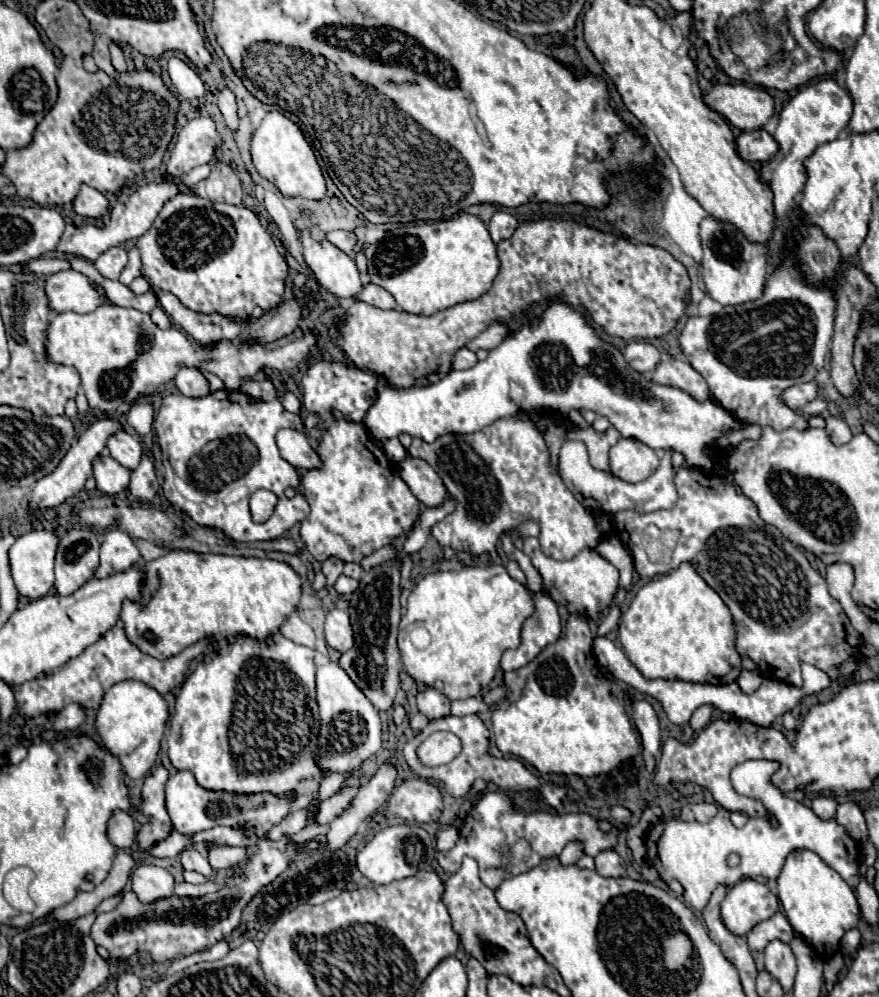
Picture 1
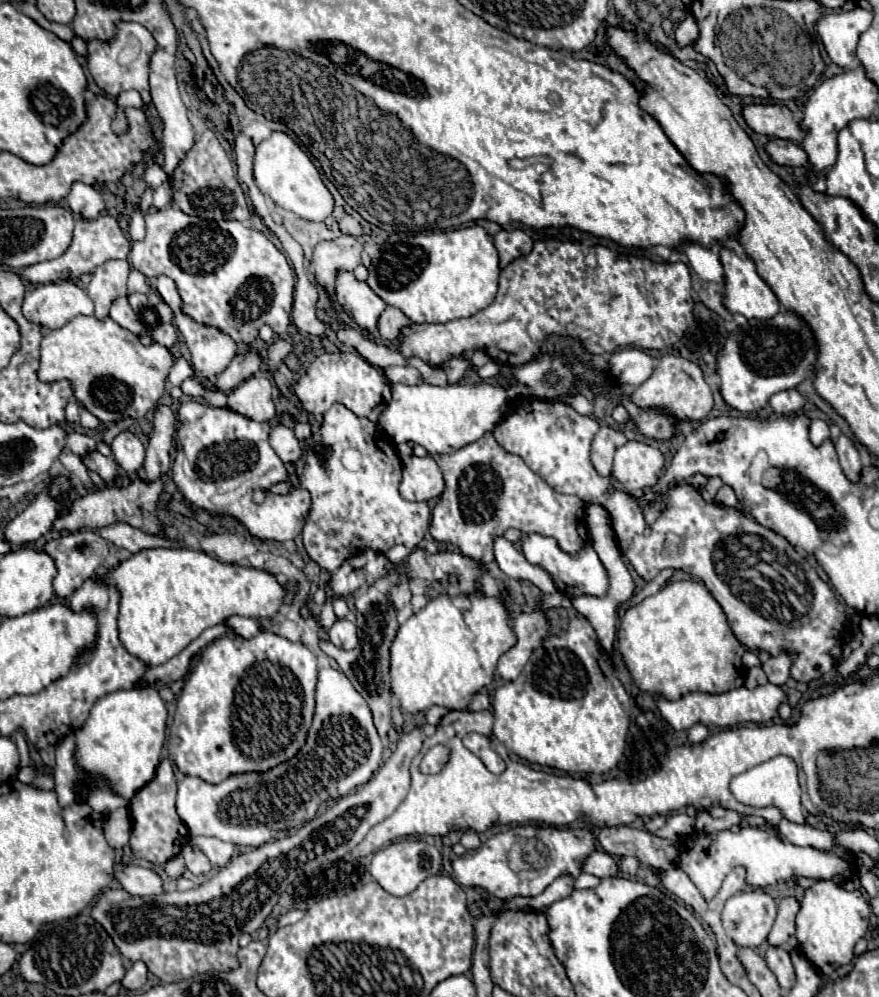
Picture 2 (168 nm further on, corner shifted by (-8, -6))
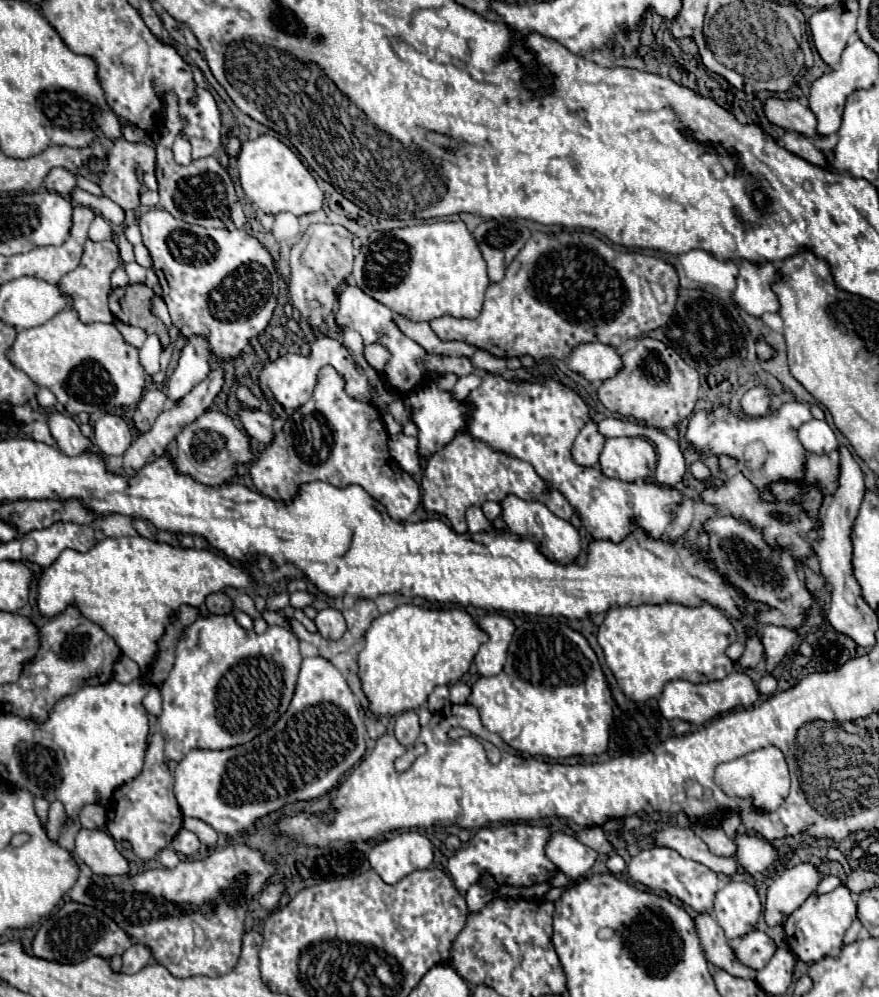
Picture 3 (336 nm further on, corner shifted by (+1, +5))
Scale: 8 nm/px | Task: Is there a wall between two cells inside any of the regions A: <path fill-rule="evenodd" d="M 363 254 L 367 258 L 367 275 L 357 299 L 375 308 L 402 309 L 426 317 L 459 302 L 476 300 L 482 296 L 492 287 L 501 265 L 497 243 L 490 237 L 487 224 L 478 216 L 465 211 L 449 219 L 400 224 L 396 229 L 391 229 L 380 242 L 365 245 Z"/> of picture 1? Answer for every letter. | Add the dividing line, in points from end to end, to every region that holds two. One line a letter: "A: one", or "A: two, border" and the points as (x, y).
A: two, border (366, 280), (381, 285), (395, 299), (399, 308)

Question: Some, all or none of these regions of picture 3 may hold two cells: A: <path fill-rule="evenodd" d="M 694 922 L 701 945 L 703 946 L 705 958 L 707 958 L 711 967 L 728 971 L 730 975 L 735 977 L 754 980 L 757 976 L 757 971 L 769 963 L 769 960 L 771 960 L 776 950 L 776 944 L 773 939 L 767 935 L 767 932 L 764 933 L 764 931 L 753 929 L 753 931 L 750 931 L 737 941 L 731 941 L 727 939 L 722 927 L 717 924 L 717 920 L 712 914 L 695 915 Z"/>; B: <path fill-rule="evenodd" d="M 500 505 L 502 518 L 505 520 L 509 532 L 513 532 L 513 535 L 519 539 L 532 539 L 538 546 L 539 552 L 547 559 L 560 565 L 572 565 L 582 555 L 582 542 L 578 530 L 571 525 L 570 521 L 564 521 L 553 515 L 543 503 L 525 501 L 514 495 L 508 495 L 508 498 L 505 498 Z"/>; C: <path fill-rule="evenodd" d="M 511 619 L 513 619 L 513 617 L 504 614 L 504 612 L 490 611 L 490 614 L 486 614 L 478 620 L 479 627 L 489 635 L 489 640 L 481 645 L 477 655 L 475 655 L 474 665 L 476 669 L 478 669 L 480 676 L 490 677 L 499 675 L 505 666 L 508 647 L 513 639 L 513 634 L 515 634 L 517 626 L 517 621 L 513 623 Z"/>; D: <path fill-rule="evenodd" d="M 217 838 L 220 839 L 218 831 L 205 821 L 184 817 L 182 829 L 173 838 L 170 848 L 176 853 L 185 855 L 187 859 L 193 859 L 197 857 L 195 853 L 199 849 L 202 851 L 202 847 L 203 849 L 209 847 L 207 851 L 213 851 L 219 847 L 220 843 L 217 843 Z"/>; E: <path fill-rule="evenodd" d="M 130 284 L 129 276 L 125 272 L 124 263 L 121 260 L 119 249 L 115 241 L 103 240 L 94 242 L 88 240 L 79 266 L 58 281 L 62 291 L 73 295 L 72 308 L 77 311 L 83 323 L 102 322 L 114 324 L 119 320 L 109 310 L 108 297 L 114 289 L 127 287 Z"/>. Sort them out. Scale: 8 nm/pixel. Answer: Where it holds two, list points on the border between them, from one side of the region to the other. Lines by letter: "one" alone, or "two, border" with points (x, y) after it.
A: two, border (733, 941), (732, 945), (736, 956), (745, 965), (757, 970)
B: one
C: one
D: two, border (182, 828), (190, 830), (198, 839), (201, 847)
E: two, border (123, 263), (109, 277), (112, 289)

